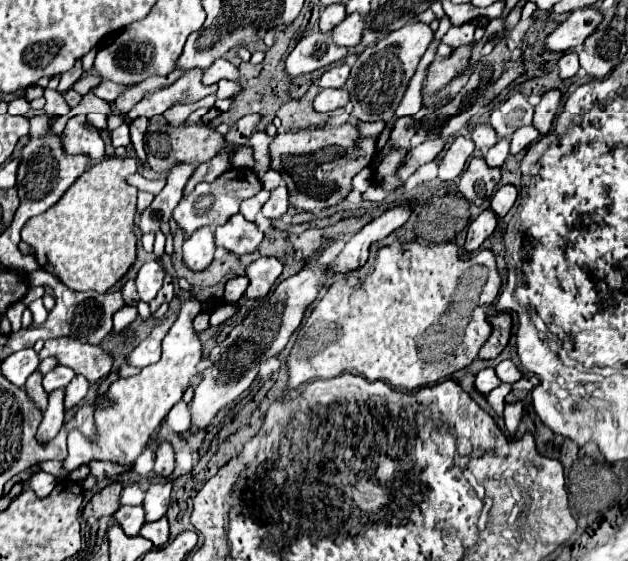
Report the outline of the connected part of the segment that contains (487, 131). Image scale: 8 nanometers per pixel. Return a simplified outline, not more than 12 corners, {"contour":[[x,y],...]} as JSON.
{"contour":[[475,126],[471,140],[479,150],[487,150],[497,142],[493,128]]}

